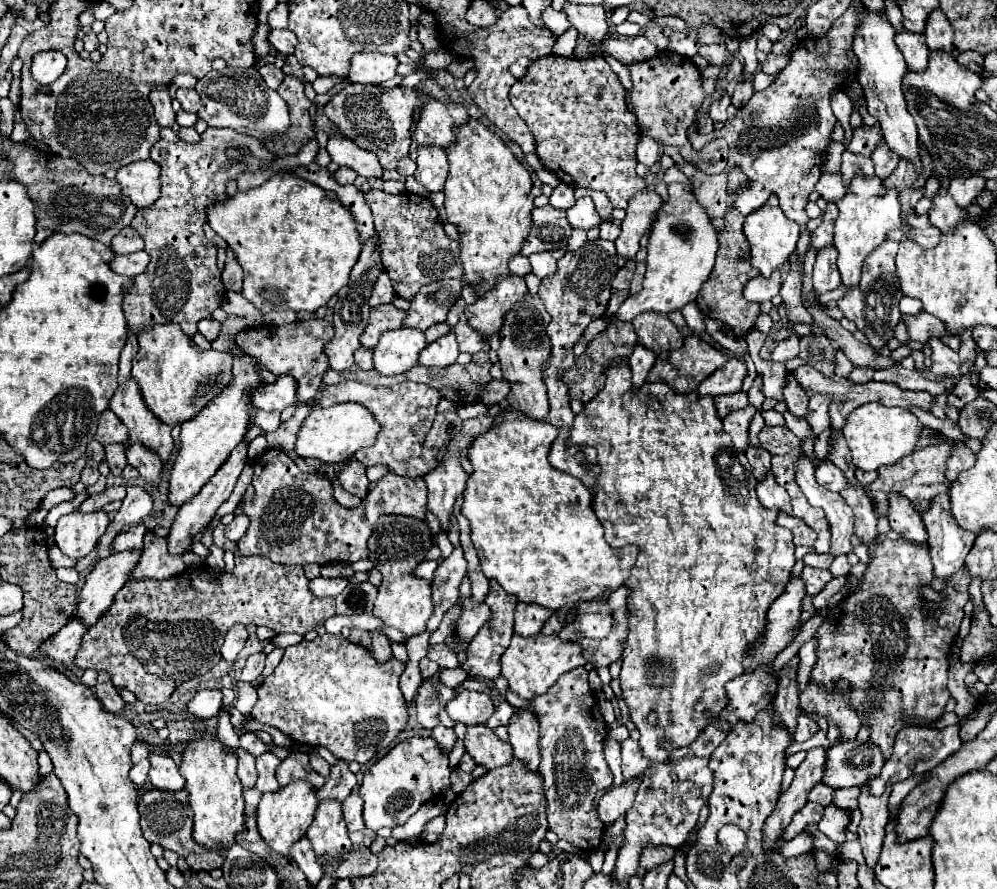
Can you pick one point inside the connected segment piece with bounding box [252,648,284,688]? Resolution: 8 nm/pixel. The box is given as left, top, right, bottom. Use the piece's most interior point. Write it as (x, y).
(273, 658)

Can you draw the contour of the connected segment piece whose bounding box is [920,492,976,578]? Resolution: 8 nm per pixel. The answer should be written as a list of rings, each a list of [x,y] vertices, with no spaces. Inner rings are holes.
[[[944,492],[930,504],[926,512],[920,512],[926,532],[930,558],[934,564],[934,574],[938,578],[948,578],[964,566],[964,558],[974,546],[974,532],[966,532],[958,526],[954,516],[950,516],[950,496]]]

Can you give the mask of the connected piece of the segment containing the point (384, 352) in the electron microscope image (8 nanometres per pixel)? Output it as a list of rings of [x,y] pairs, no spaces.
[[[398,328],[384,332],[374,348],[374,368],[384,376],[408,372],[418,364],[418,354],[426,348],[422,330]]]

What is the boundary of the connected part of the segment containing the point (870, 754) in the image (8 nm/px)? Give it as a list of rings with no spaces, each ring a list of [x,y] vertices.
[[[872,740],[840,742],[828,750],[822,784],[830,788],[862,786],[882,770],[882,750]]]

